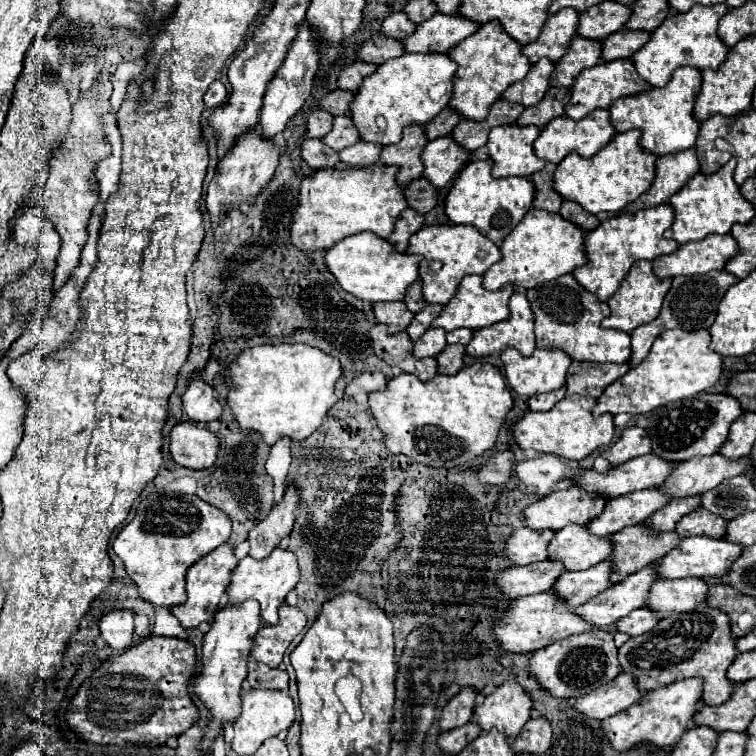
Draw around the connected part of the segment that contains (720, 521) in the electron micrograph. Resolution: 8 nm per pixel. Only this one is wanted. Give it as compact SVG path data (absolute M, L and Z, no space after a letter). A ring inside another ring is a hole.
M696 508L676 524L676 532L684 538L696 534L710 536L710 538L724 538L726 526L728 522L724 522L724 518L716 518L714 514L708 514L708 510L704 508Z

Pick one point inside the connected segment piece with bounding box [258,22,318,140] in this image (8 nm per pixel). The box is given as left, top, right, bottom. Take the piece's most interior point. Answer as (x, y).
(286, 94)

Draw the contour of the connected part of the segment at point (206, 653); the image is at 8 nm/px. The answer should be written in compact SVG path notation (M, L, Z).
M256 600L240 602L240 606L226 604L224 608L216 610L214 622L210 630L204 634L204 646L202 646L202 674L194 680L194 694L210 708L212 722L210 730L204 736L202 750L206 752L210 748L210 742L220 736L224 724L228 720L236 720L240 714L240 688L242 680L248 674L246 662L250 656L250 648L254 642L256 632L260 630L260 604Z

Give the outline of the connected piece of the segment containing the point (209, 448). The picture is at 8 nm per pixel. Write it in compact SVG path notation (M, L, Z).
M180 422L170 432L170 454L174 462L178 462L180 466L186 466L192 470L210 468L216 462L218 448L220 448L218 438L208 428L198 428L194 422Z

